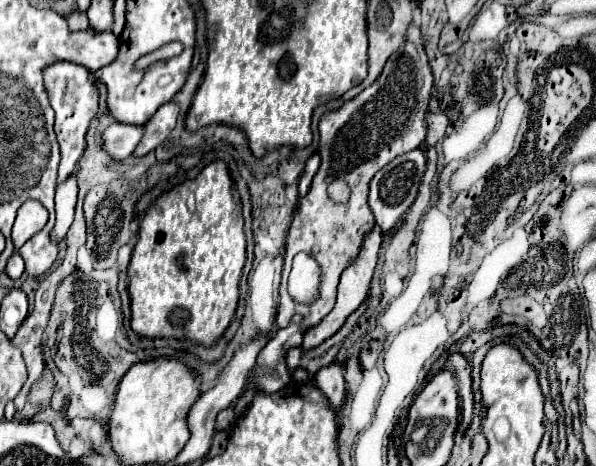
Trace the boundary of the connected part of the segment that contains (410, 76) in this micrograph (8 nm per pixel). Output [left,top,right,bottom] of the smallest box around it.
[278,22,434,330]

